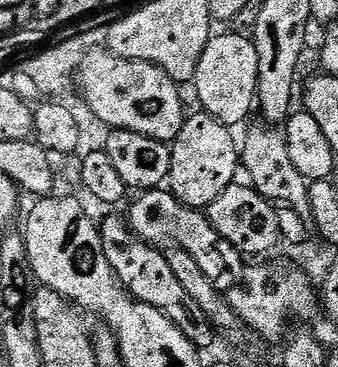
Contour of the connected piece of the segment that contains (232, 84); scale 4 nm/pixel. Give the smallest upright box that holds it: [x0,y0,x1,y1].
[194,31,258,126]

